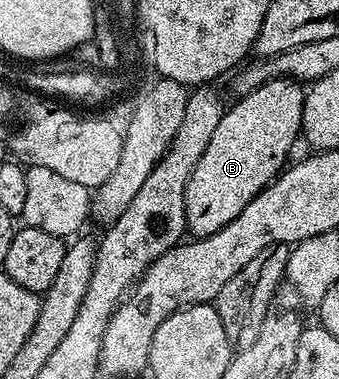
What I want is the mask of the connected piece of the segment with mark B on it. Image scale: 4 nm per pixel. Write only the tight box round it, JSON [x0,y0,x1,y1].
[186,77,306,238]

